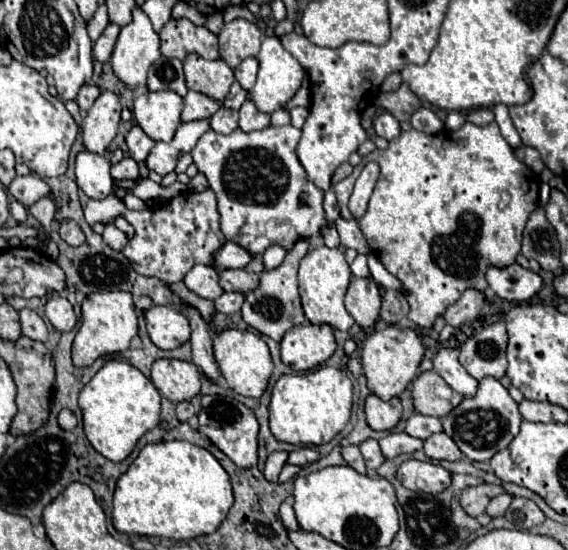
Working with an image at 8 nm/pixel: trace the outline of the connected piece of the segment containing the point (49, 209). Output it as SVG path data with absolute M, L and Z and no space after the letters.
M45 196L31 206L31 214L43 224L45 230L49 230L51 222L53 222L53 214L55 214L55 202L49 196Z

